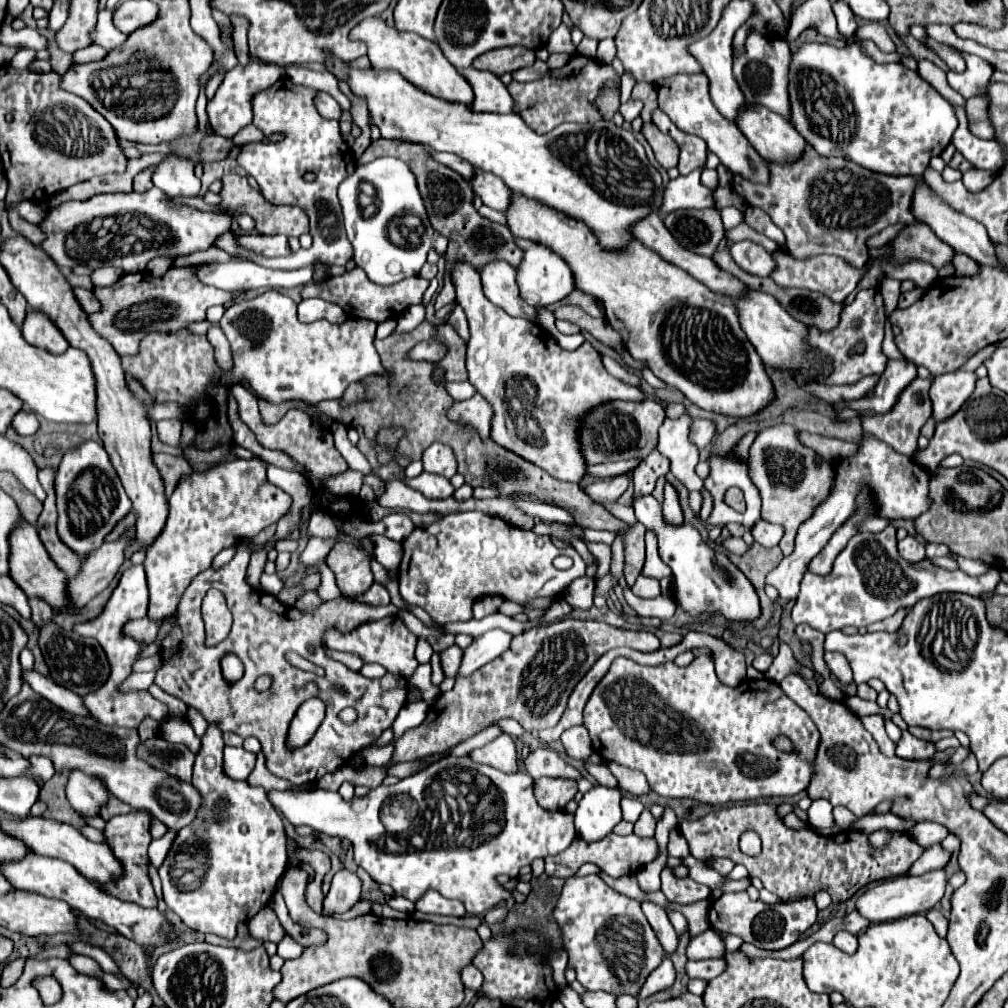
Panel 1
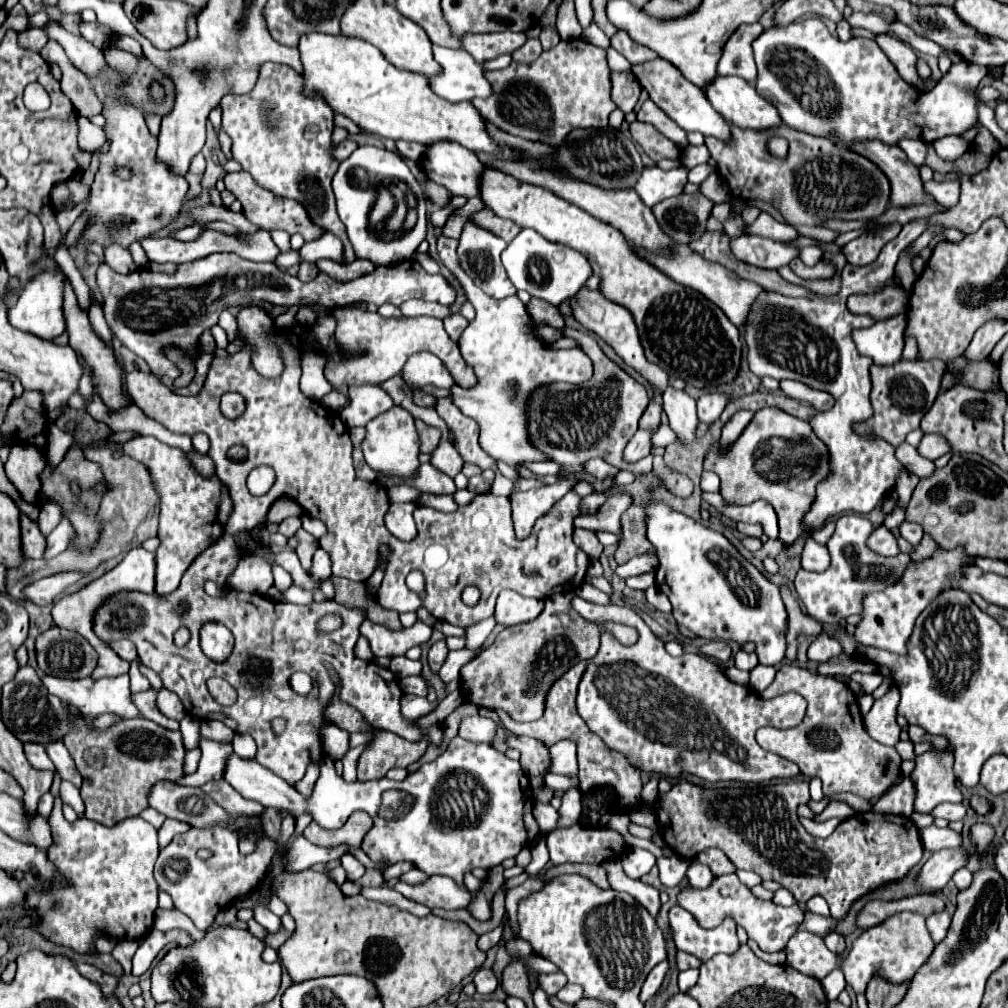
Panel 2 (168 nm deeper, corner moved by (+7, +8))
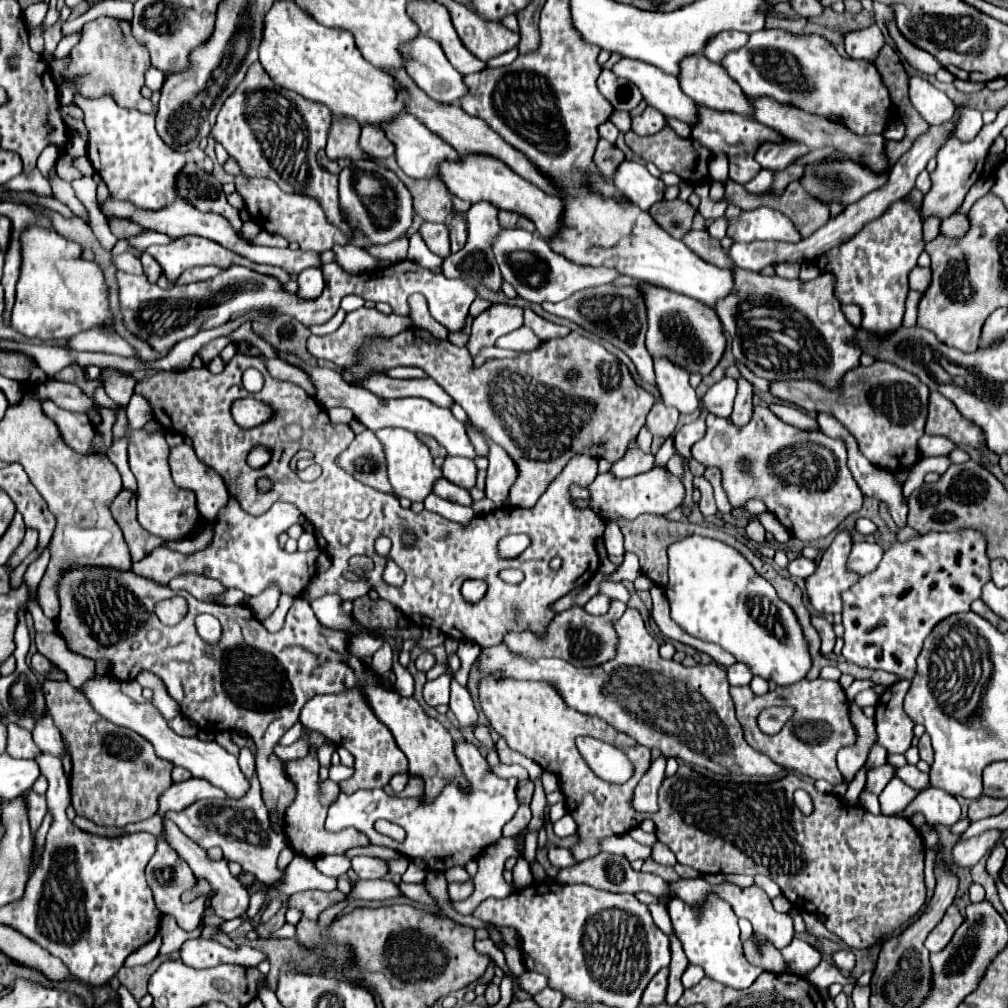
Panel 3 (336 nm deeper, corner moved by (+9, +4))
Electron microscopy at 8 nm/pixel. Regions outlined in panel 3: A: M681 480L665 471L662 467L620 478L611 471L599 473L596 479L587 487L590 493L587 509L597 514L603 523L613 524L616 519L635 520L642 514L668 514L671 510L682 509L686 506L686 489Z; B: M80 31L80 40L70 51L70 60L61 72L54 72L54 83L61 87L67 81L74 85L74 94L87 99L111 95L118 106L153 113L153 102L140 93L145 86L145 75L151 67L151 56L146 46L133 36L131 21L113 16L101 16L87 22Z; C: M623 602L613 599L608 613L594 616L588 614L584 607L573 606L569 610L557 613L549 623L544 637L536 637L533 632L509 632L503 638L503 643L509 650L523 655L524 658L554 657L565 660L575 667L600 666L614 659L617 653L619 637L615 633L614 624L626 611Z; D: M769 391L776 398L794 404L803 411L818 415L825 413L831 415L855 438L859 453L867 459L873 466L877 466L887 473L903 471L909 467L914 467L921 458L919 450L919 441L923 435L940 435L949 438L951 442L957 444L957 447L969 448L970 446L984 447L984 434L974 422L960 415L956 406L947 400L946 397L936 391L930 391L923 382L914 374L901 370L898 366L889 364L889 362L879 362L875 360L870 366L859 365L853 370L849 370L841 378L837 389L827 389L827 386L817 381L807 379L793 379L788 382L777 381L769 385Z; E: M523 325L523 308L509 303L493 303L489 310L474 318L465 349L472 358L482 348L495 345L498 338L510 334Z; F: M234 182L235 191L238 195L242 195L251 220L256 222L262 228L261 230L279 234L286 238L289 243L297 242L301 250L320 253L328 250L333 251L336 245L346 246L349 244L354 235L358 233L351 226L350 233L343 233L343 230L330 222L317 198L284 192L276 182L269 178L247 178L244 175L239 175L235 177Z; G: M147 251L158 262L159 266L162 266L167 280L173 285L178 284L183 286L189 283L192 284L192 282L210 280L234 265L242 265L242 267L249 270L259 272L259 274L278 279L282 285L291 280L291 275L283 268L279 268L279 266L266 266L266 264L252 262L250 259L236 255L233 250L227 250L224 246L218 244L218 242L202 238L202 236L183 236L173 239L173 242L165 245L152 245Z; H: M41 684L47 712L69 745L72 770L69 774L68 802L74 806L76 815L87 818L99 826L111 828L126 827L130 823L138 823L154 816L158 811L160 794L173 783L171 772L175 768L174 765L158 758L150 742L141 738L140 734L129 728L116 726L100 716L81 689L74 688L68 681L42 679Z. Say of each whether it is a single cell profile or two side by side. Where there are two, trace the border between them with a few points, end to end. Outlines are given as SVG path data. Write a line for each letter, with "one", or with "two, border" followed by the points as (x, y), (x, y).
A: one
B: one
C: one
D: two, border (931, 391), (928, 395), (924, 423), (925, 433)
E: one
F: one
G: two, border (224, 269), (218, 265), (196, 265), (186, 269), (173, 283)
H: one

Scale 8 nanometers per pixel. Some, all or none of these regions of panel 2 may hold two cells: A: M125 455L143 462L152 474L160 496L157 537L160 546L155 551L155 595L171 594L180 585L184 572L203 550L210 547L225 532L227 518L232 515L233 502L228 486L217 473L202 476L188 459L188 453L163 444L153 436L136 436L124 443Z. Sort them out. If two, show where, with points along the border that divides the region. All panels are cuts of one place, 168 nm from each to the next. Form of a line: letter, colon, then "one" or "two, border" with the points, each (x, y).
A: one

